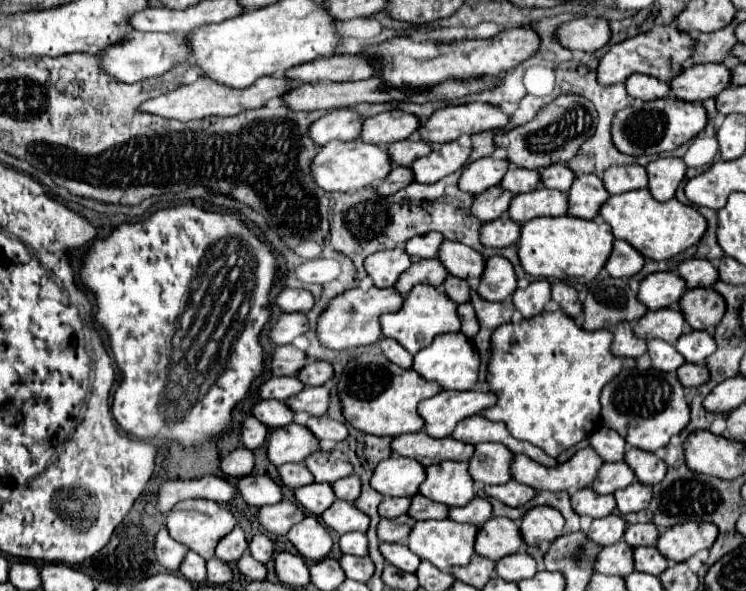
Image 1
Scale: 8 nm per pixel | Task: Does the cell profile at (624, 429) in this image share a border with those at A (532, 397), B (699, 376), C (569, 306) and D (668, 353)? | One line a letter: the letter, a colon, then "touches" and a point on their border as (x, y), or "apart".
A: touches (602, 390)
B: touches (679, 380)
C: apart
D: touches (662, 370)

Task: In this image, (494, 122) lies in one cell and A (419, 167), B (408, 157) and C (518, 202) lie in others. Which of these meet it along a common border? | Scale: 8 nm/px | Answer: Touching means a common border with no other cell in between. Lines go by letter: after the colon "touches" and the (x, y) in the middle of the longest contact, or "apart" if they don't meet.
A: touches (444, 142)
B: touches (423, 139)
C: apart

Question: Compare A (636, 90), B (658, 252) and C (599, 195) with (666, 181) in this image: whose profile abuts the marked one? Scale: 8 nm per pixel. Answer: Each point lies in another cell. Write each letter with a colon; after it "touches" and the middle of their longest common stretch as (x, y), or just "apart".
A: apart
B: touches (655, 199)
C: apart

